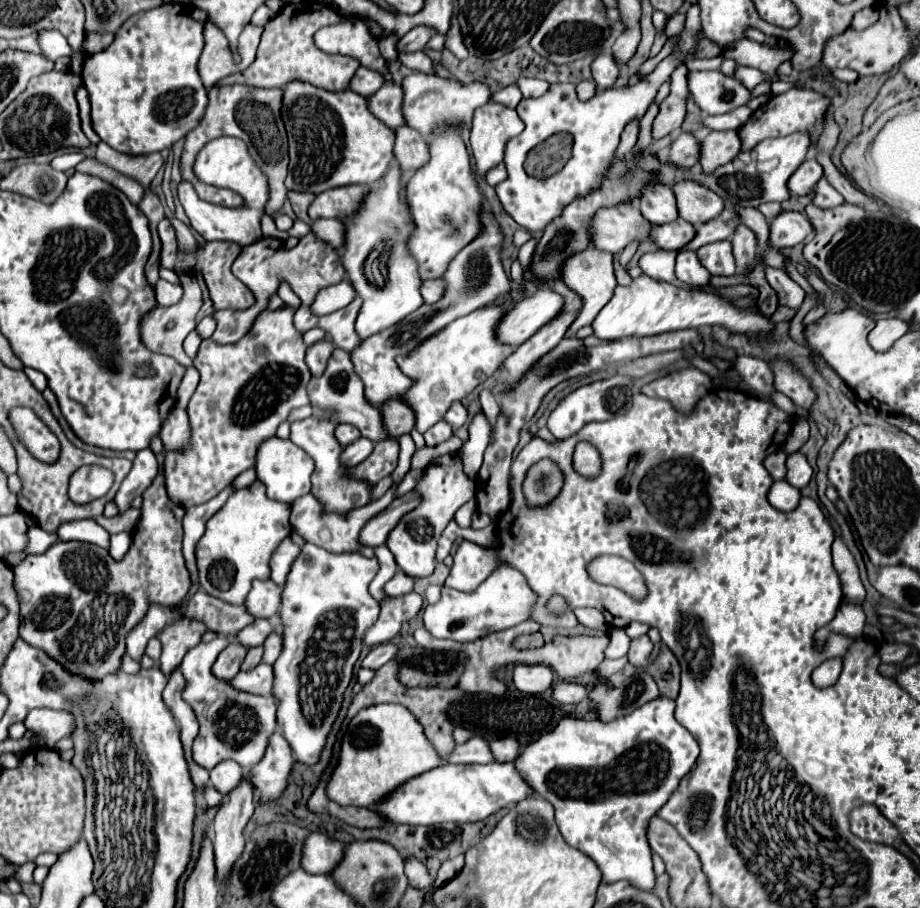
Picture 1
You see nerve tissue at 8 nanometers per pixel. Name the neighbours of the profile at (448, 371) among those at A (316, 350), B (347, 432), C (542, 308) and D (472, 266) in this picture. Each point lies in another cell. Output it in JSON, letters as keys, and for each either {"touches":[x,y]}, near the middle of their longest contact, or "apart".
{"A":"apart","B":"apart","C":{"touches":[495,329]},"D":{"touches":[424,340]}}

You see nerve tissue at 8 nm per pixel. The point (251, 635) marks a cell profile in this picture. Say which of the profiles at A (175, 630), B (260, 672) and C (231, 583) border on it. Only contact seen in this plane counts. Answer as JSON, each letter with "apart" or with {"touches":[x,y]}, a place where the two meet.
{"A":"apart","B":"apart","C":"apart"}

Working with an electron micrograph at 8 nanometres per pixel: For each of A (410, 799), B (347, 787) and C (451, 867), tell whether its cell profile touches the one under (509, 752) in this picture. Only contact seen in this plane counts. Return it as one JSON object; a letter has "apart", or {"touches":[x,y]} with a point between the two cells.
{"A":{"touches":[502,762]},"B":"apart","C":"apart"}

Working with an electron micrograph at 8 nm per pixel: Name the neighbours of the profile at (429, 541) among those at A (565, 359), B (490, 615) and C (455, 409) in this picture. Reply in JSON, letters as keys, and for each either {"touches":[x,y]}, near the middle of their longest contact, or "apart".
{"A":{"touches":[475,489]},"B":"apart","C":"apart"}

